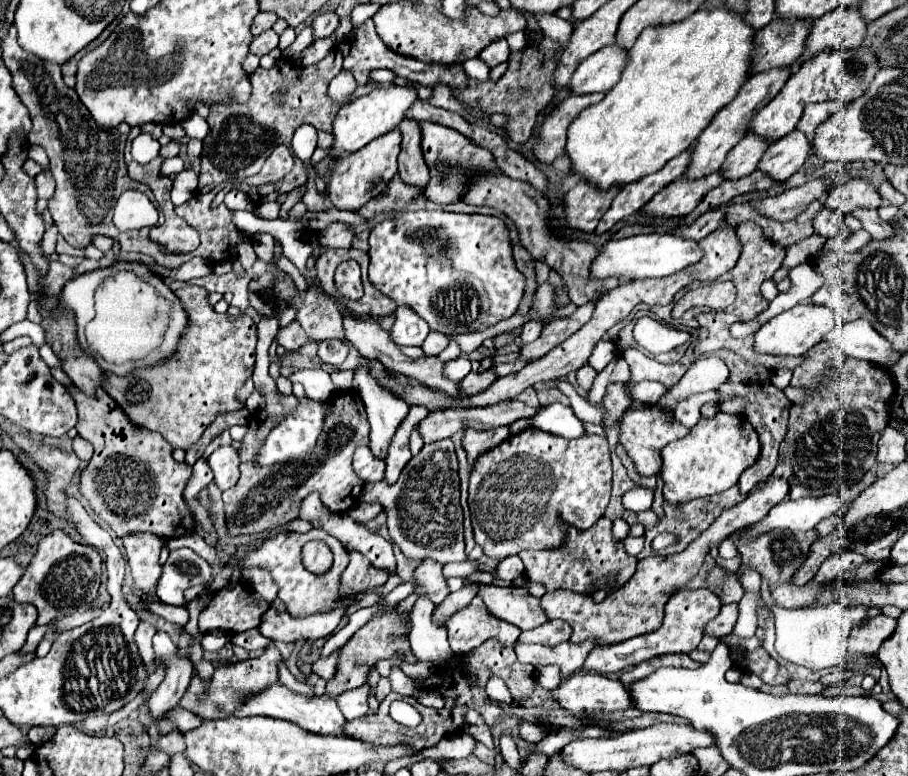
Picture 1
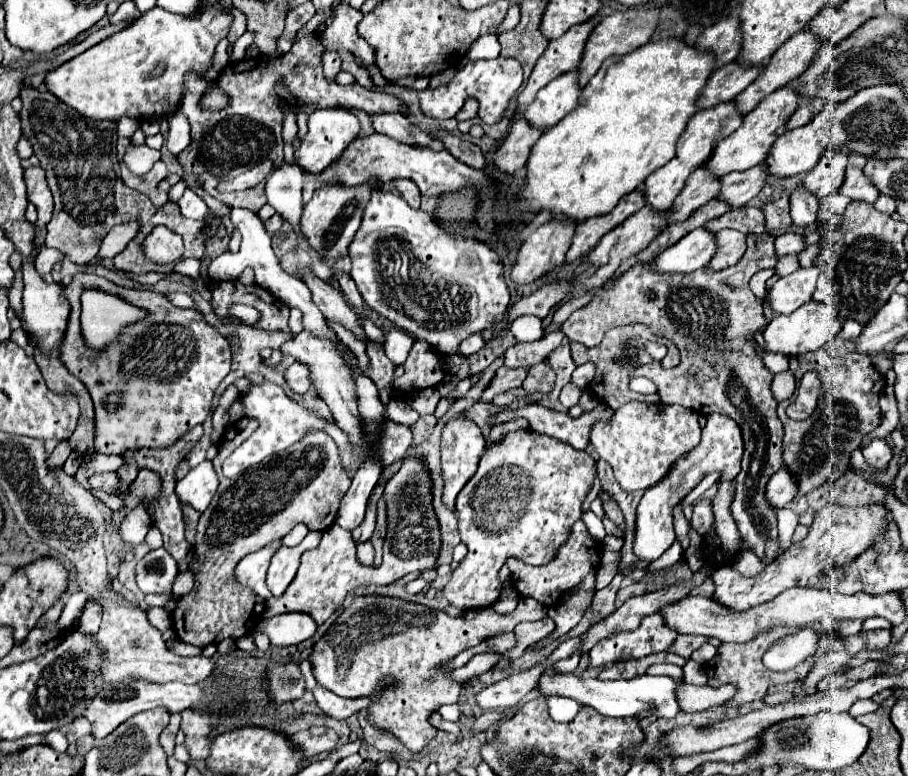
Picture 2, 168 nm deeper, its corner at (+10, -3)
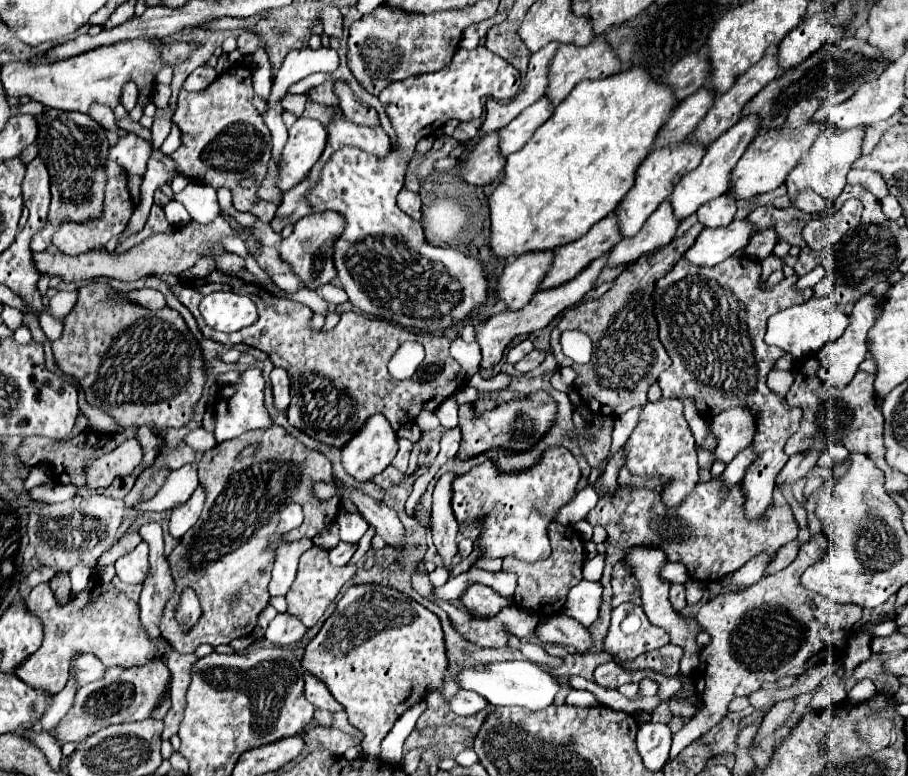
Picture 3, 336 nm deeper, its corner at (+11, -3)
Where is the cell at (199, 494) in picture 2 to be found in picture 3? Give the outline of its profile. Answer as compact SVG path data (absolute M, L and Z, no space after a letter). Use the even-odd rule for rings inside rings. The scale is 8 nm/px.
M199 484L187 502L177 504L171 510L171 520L169 520L171 536L181 538L199 520L203 504L205 504L205 486Z

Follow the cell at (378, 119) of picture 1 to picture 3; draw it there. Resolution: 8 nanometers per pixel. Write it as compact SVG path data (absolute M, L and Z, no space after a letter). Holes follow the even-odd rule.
M297 118L289 130L289 140L283 148L283 170L279 172L277 186L287 192L297 186L311 172L327 146L325 124L315 118Z

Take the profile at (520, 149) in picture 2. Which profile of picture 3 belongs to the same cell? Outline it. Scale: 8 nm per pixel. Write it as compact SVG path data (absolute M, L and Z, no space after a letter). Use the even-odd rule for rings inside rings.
M499 132L485 134L477 142L469 158L463 162L463 166L459 166L459 176L465 182L475 186L487 186L503 176L507 156L503 156L501 150L497 150L497 134Z

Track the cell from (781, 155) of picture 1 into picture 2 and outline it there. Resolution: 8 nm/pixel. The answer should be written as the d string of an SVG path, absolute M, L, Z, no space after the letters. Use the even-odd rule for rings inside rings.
M758 164L754 166L754 170L746 170L746 172L738 172L738 174L726 174L722 178L722 188L718 192L718 200L728 204L728 210L736 210L746 206L764 186L768 174L766 174L766 166Z

